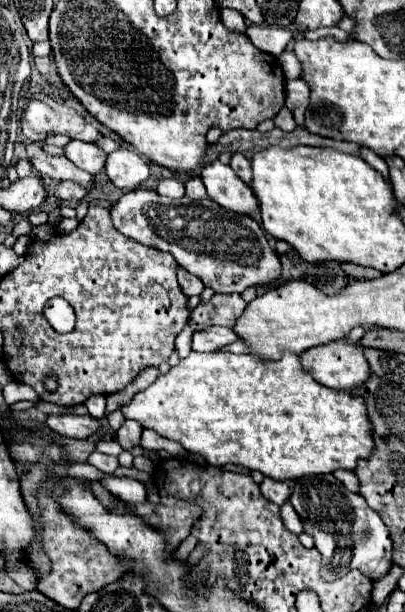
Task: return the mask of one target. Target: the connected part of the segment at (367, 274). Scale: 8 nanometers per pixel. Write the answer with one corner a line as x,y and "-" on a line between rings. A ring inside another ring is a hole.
341,264
341,266
351,278
357,278
357,280
373,280
373,278
381,276
381,272
375,268
363,268
363,266
355,266
355,264

